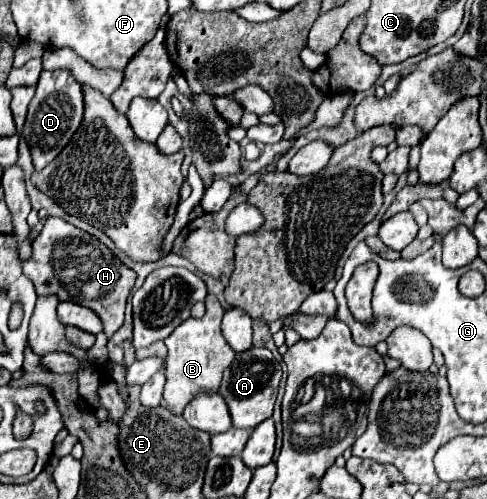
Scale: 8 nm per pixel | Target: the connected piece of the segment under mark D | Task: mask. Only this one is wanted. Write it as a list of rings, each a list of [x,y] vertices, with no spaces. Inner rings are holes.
[[[68,69],[42,71],[36,85],[36,95],[28,107],[26,125],[22,131],[22,137],[28,141],[36,169],[44,169],[66,147],[66,143],[72,139],[72,135],[76,133],[80,125],[82,111],[84,111],[82,85],[72,77],[72,73]]]

